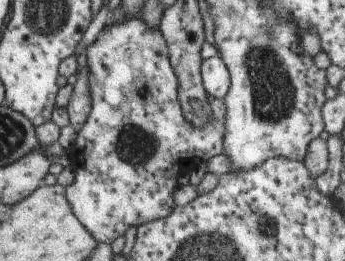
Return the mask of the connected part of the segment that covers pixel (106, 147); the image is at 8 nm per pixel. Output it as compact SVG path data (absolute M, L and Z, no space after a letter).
M133 18L122 24L113 24L107 22L97 40L89 45L87 65L90 67L88 84L90 85L90 94L92 97L92 108L87 121L77 132L76 140L69 149L69 159L72 171L75 173L74 183L66 187L66 196L68 202L72 205L73 213L77 219L88 229L88 232L98 241L112 245L118 238L123 238L125 231L129 227L135 227L154 222L155 220L166 218L176 207L174 195L172 194L179 185L177 179L186 170L197 168L200 163L206 162L212 157L218 156L224 151L224 130L226 129L226 103L224 98L211 98L208 102L211 108L211 119L201 127L192 126L190 121L183 115L182 107L178 96L178 79L175 75L173 66L170 62L168 45L159 28L152 28L146 24L145 20Z

